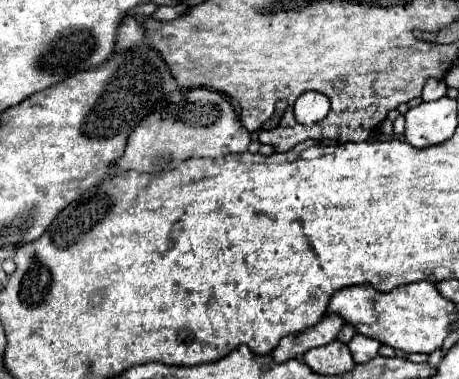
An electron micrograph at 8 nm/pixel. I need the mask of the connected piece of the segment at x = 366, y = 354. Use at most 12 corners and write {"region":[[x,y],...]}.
{"region":[[360,333],[348,349],[356,363],[368,363],[378,355],[380,343]]}

